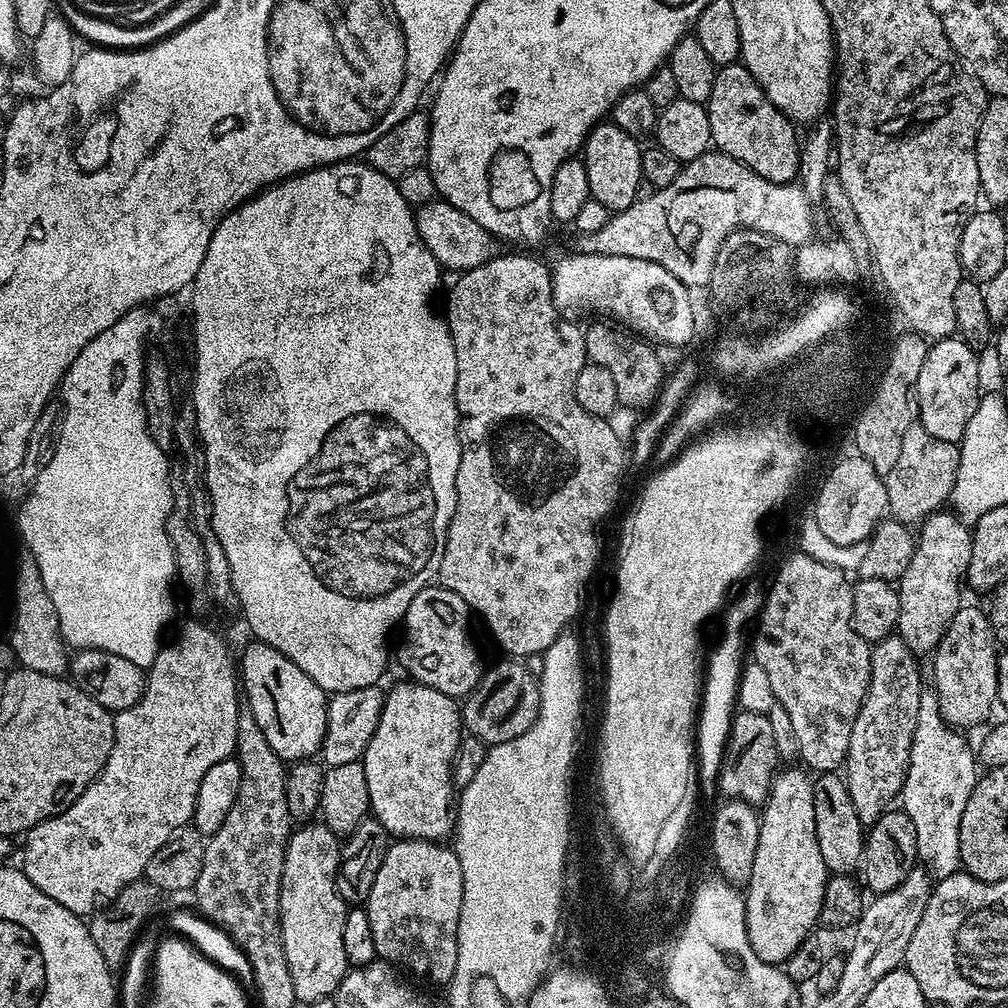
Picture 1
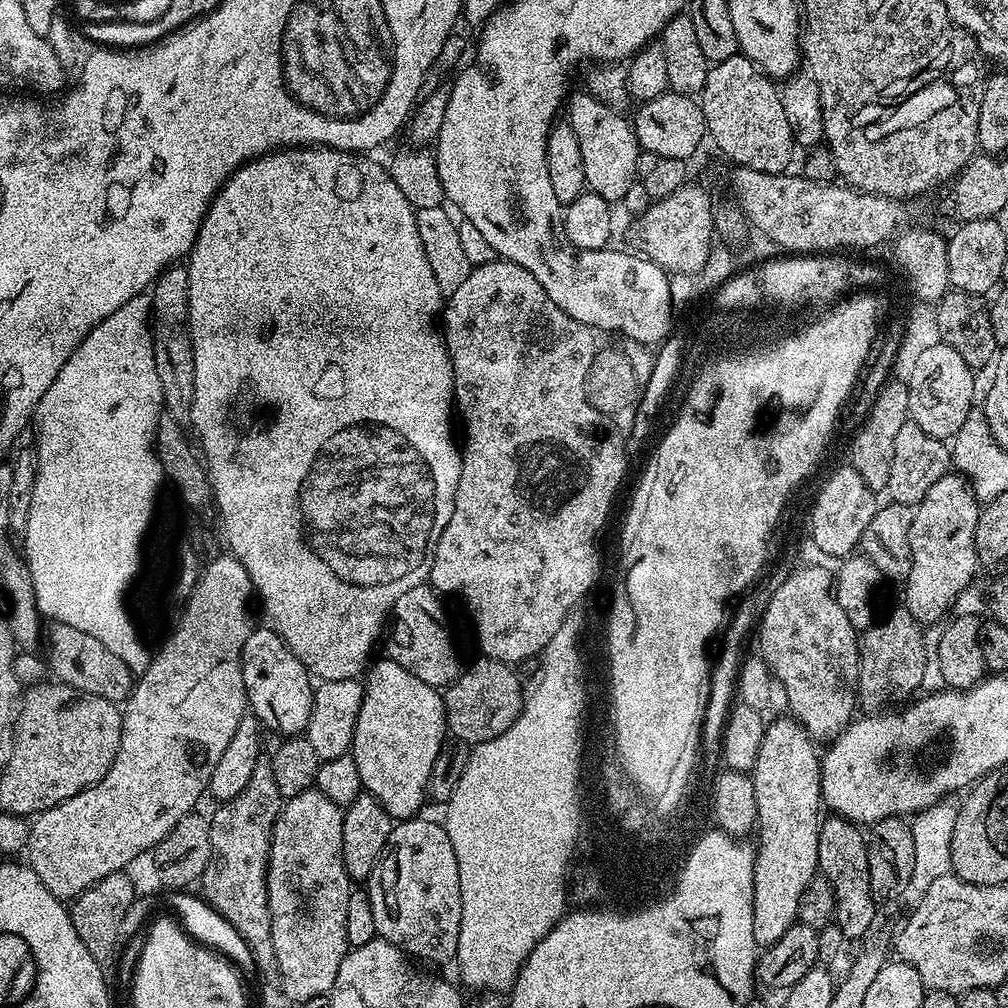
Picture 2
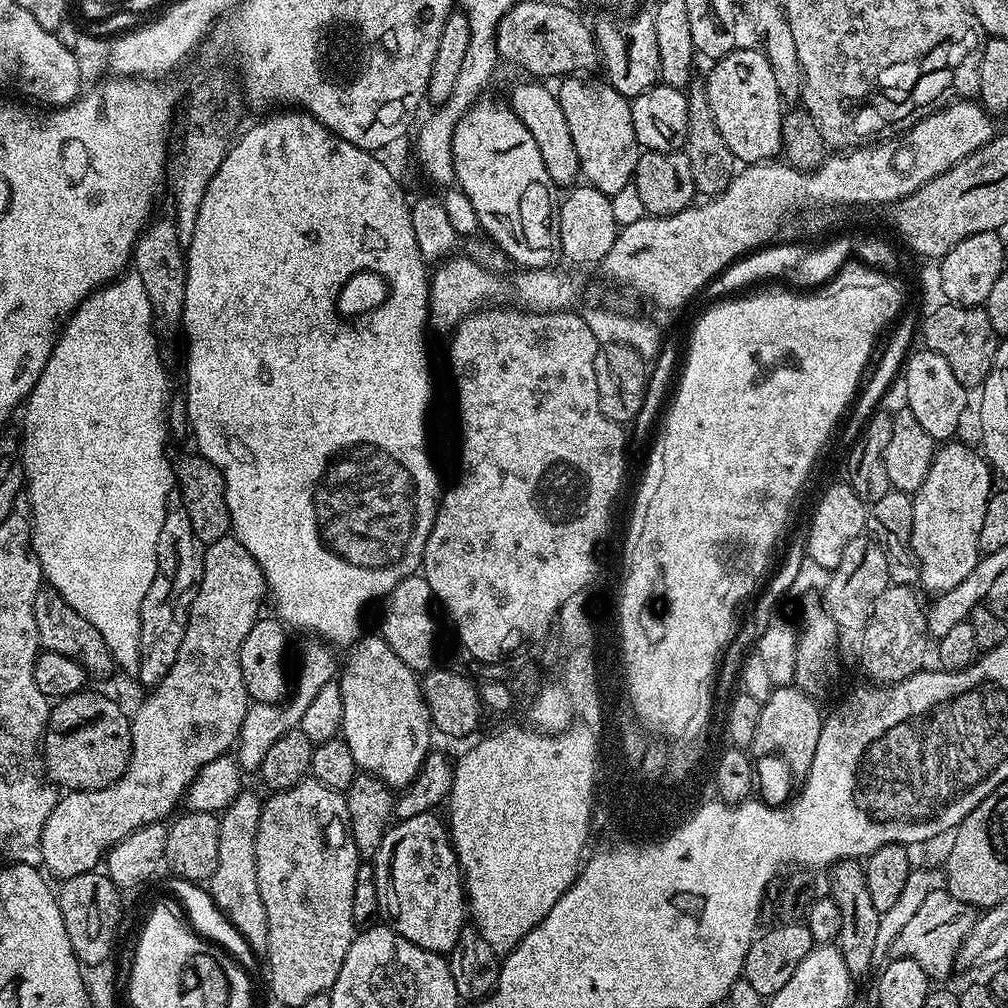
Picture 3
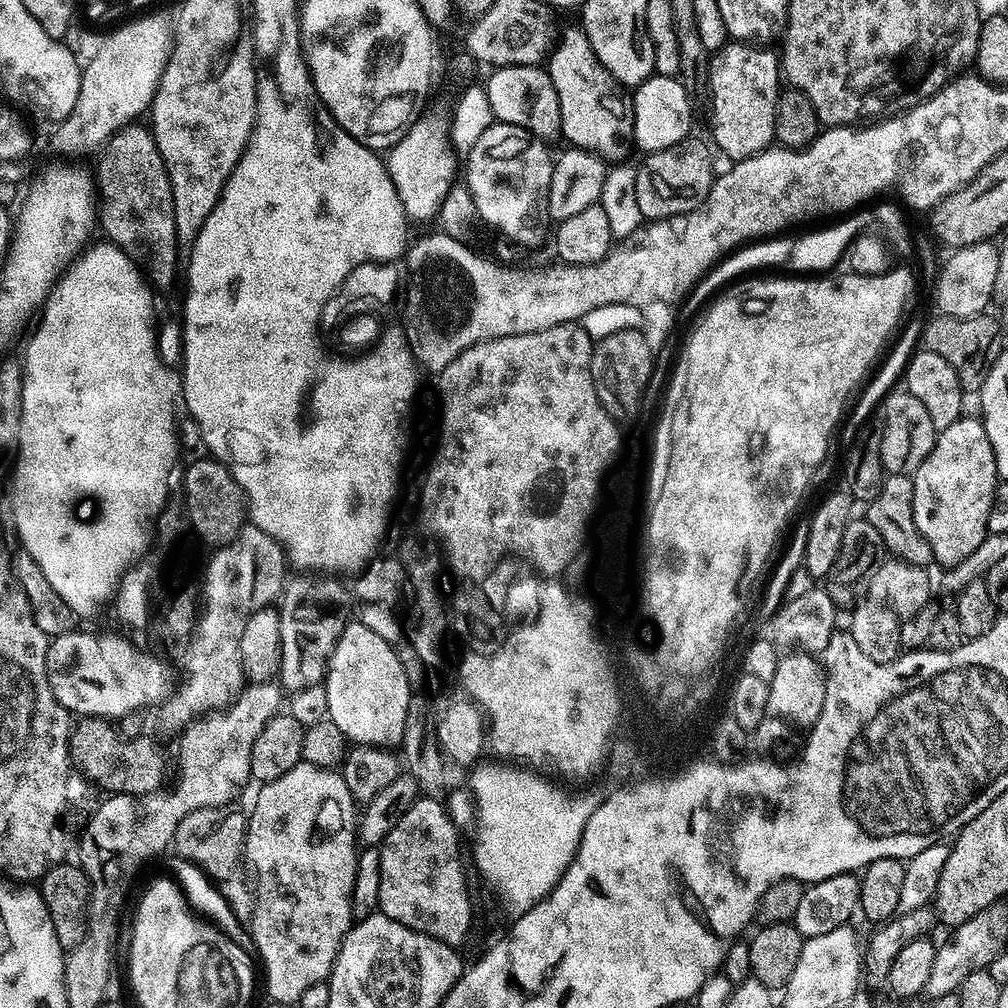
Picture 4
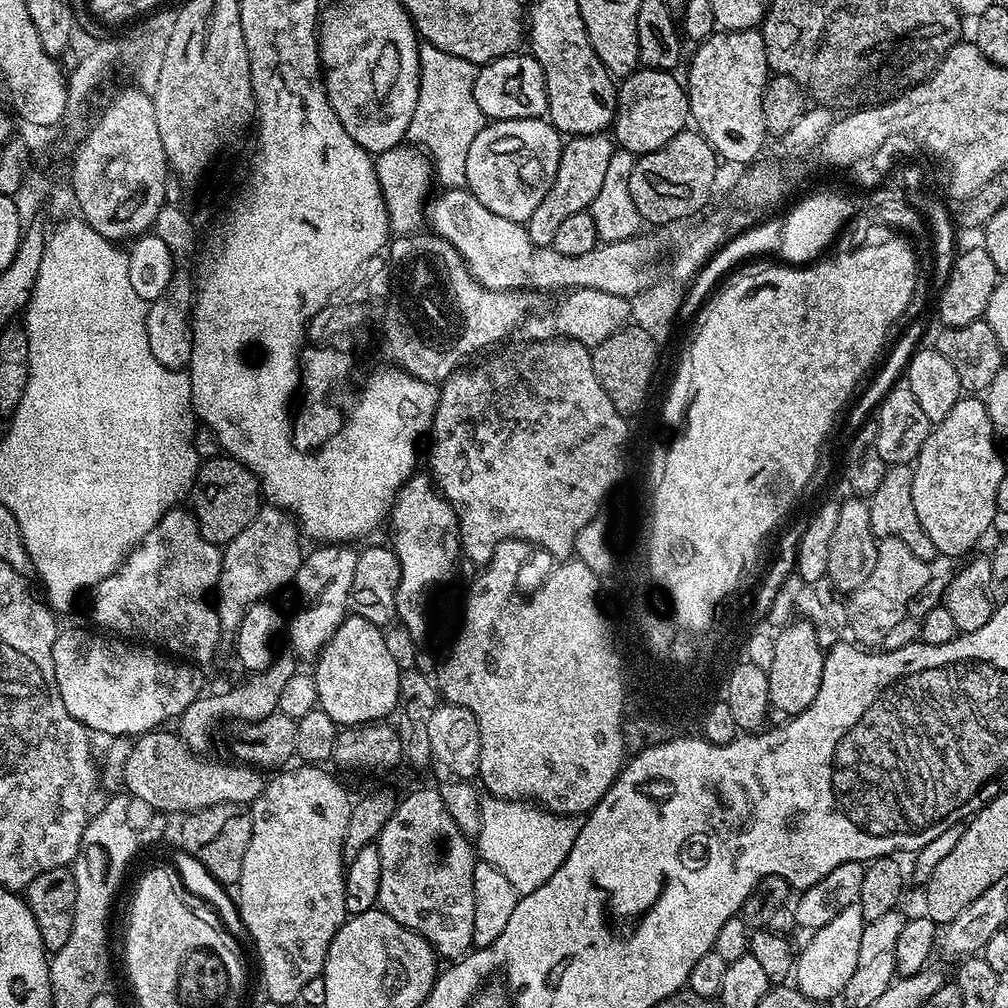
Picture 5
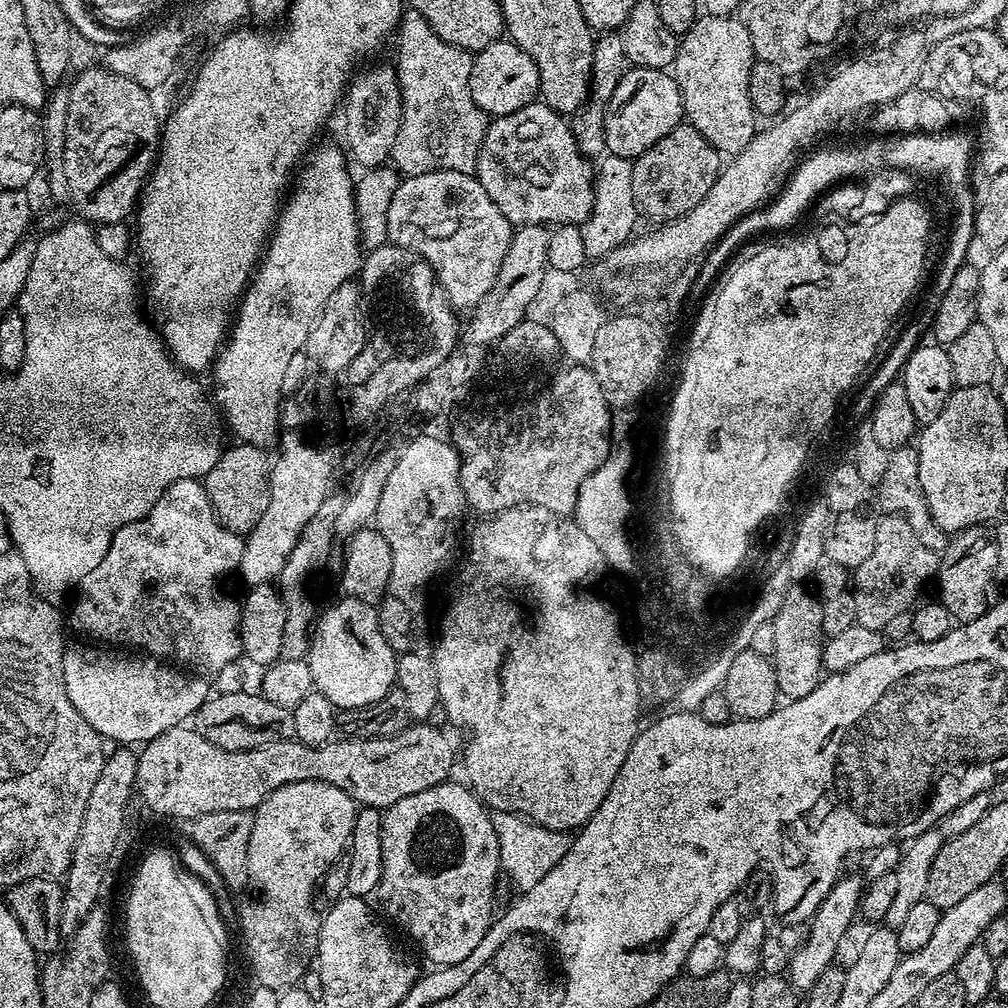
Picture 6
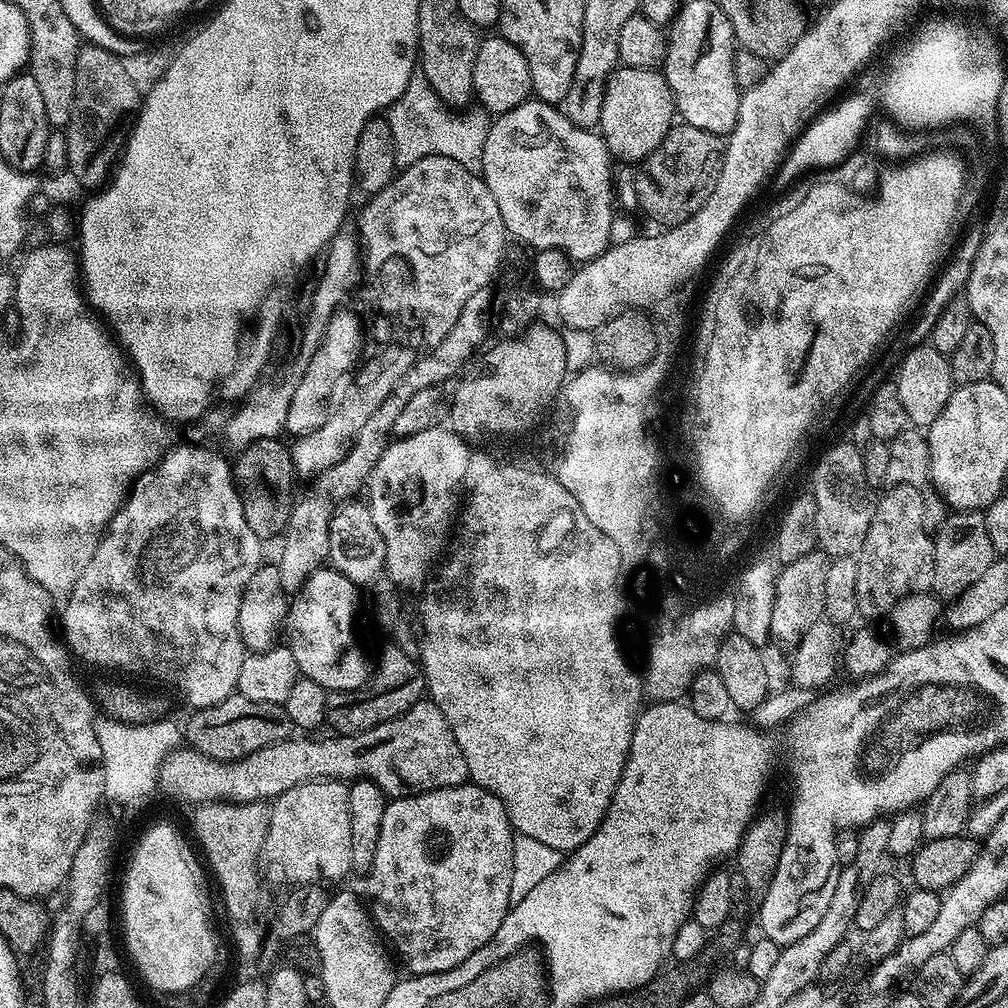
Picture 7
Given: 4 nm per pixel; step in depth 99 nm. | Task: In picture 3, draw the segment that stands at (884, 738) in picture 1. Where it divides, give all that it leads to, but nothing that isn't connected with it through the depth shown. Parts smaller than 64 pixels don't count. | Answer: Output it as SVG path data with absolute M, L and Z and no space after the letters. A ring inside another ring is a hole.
M892 584L882 598L874 602L872 617L859 633L860 664L869 681L880 686L891 686L910 678L925 667L924 655L928 652L930 635L925 601L916 597L917 589L906 584Z

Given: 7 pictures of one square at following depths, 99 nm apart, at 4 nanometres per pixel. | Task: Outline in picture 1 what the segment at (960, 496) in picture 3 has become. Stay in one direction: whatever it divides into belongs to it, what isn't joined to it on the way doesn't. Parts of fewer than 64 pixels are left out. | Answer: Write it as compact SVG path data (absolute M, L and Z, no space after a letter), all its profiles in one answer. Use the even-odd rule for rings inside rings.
M941 510L932 513L927 520L919 525L918 535L915 537L916 549L910 566L906 566L906 574L902 574L898 581L900 594L900 613L896 623L896 632L910 646L910 650L917 654L932 654L940 639L946 634L954 614L962 606L960 600L960 584L965 583L970 566L970 550L972 549L972 533L969 525L959 519L955 511Z

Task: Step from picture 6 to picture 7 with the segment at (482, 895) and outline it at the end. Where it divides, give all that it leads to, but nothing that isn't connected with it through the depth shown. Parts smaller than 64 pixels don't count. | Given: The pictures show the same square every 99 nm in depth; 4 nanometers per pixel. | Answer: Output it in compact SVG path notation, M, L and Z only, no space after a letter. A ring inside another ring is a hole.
M465 782L453 788L431 788L429 792L418 792L414 796L402 796L389 802L386 806L386 814L382 814L382 834L378 834L378 850L374 854L372 868L366 873L366 880L368 880L366 900L370 905L370 915L377 929L394 952L396 947L395 955L397 957L400 955L404 959L409 973L425 976L435 972L454 970L454 966L466 962L466 958L470 958L474 950L486 946L486 942L494 938L498 926L502 926L510 907L510 878L514 874L513 839L514 829L512 823L508 821L502 802L485 788L479 788L471 782Z

